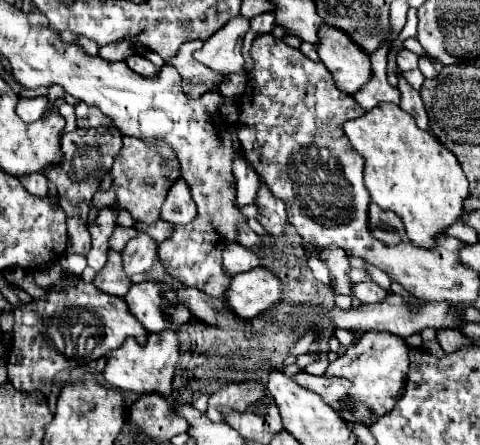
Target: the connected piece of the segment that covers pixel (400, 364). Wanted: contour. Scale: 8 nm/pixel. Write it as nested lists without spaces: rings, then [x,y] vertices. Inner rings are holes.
[[[366,332],[356,346],[348,348],[344,356],[330,362],[330,366],[324,372],[326,376],[344,376],[354,384],[352,388],[348,388],[348,398],[336,406],[340,410],[340,416],[344,416],[348,424],[358,422],[354,420],[354,416],[346,412],[348,402],[364,402],[378,416],[394,408],[400,394],[404,392],[406,374],[410,366],[408,354],[410,354],[410,346],[406,344],[406,340],[400,340],[398,336],[392,336],[388,332]]]

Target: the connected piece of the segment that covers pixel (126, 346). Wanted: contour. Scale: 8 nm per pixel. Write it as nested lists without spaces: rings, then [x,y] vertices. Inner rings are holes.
[[[164,330],[158,334],[150,334],[146,344],[138,344],[136,340],[128,338],[116,352],[110,352],[108,364],[104,370],[104,378],[110,386],[118,390],[132,390],[138,394],[144,392],[158,392],[164,398],[172,396],[172,382],[174,374],[178,370],[180,350],[178,350],[178,338],[174,330]]]

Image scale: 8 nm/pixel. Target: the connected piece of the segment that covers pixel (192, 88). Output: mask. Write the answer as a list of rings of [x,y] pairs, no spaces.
[[[192,40],[192,42],[184,44],[180,48],[180,52],[176,54],[176,58],[172,58],[168,62],[182,76],[182,88],[190,96],[200,96],[200,94],[212,90],[214,86],[218,86],[222,82],[222,74],[220,72],[212,72],[210,68],[206,68],[204,64],[200,64],[194,58],[194,50],[198,50],[200,46],[202,46],[200,40]]]

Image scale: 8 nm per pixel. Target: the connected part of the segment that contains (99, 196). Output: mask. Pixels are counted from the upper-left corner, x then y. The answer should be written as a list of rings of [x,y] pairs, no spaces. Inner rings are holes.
[[[110,188],[110,190],[98,190],[88,206],[102,210],[106,206],[114,206],[114,202],[116,202],[116,192],[114,192],[114,188]]]

